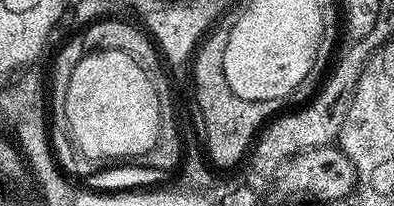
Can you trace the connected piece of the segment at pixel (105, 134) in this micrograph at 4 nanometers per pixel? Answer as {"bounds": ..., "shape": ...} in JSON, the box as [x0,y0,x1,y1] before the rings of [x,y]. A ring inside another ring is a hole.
{"bounds":[61,50,159,160],"shape":[[[120,50],[84,53],[69,78],[61,111],[67,117],[76,148],[87,158],[123,160],[126,154],[139,154],[139,150],[157,144],[159,124],[155,120],[151,86],[147,86],[147,77],[139,74]]]}

